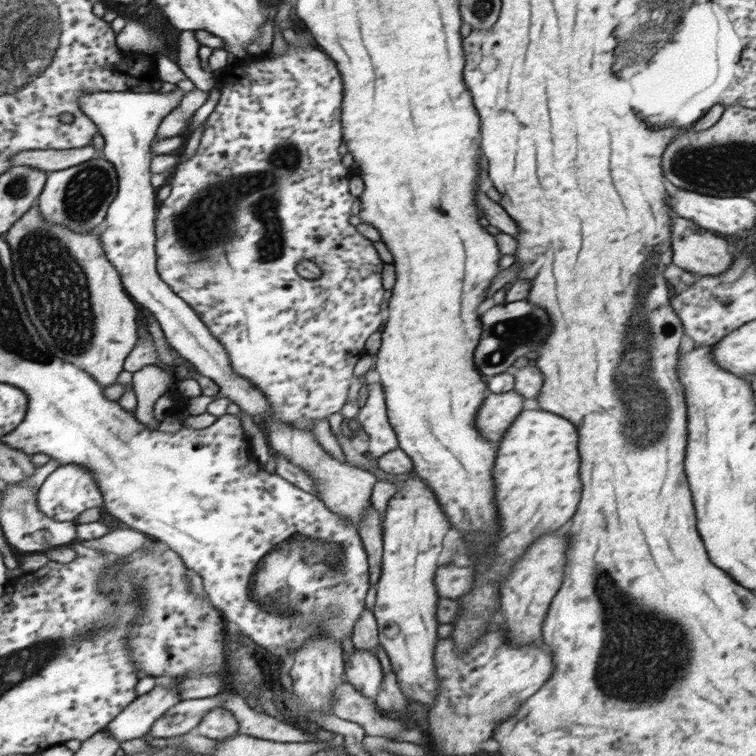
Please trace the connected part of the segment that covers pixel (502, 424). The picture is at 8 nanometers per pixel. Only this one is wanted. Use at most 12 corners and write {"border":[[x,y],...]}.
{"border":[[491,393],[480,410],[484,438],[498,442],[523,413],[524,396]]}

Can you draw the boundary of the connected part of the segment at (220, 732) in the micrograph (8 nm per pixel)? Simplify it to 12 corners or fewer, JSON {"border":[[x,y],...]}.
{"border":[[218,707],[196,732],[219,741],[240,733],[238,716]]}

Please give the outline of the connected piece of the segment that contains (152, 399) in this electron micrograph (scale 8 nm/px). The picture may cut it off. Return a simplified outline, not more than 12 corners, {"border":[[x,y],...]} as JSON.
{"border":[[158,365],[134,374],[136,414],[150,429],[160,428],[154,406],[176,378]]}

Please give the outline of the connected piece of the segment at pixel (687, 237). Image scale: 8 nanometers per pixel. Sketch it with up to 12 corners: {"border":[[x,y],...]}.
{"border":[[676,215],[672,263],[702,276],[732,264],[726,240]]}

